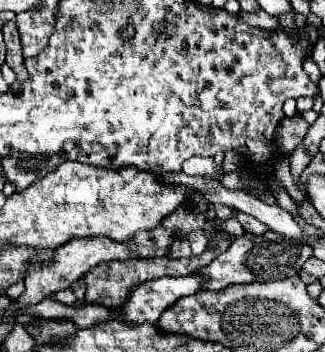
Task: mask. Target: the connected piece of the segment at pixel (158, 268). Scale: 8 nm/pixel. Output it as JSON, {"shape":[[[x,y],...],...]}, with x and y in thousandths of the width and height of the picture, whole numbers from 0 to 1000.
{"shape":[[[677,690],[665,713],[628,713],[609,730],[572,730],[572,736],[517,736],[517,730],[462,730],[462,736],[388,736],[388,741],[332,741],[332,747],[308,747],[302,759],[289,759],[289,770],[277,770],[258,793],[265,793],[265,861],[302,861],[338,878],[363,878],[369,861],[394,844],[400,815],[462,798],[462,793],[486,793],[486,787],[554,787],[554,781],[591,781],[603,776],[615,759],[628,759],[634,747],[646,747],[665,724],[677,724],[702,696]]]}

